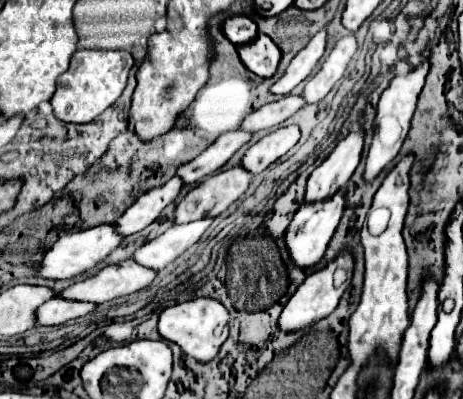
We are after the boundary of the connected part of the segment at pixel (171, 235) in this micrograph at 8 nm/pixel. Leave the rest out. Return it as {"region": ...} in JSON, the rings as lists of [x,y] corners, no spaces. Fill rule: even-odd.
{"region":[[[202,218],[188,224],[174,224],[164,234],[138,248],[132,258],[144,268],[160,272],[172,260],[176,260],[186,248],[196,244],[210,224],[212,224],[210,218]]]}

